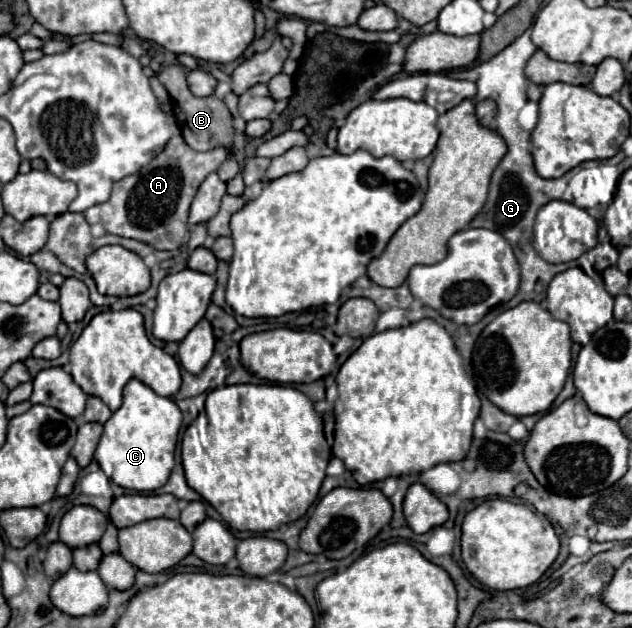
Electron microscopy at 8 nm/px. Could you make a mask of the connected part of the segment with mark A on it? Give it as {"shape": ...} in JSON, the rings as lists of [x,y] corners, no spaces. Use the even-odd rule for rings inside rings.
{"shape":[[[177,135],[169,141],[163,153],[159,153],[149,165],[137,171],[135,179],[133,175],[129,175],[117,181],[111,199],[101,205],[89,207],[89,211],[85,211],[85,219],[91,225],[101,223],[107,233],[129,237],[155,249],[179,249],[189,241],[187,215],[199,185],[229,157],[231,153],[223,147],[207,153],[193,151],[189,149],[189,145],[185,145],[183,137]]]}

